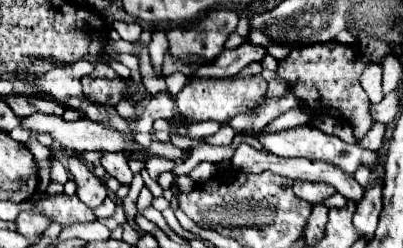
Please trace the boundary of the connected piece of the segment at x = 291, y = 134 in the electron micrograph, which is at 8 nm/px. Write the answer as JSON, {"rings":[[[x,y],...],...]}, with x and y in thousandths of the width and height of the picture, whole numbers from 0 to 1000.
{"rings":[[[739,504],[739,512],[710,520],[710,528],[685,528],[685,536],[645,536],[645,544],[630,544],[630,552],[655,585],[655,601],[675,609],[680,625],[695,625],[695,633],[759,633],[759,641],[774,641],[774,649],[809,649],[819,665],[834,665],[834,673],[854,681],[859,698],[883,698],[883,681],[898,657],[908,673],[928,681],[933,641],[938,641],[928,609],[913,609],[913,601],[893,593],[888,577],[878,577],[878,585],[854,577],[849,560],[839,560],[829,544],[809,544],[794,520],[764,512],[764,504]]]}

